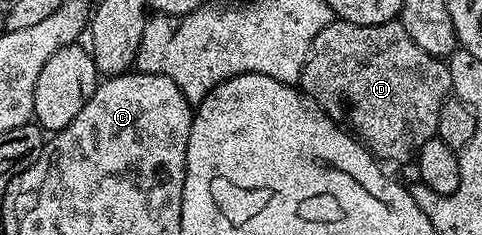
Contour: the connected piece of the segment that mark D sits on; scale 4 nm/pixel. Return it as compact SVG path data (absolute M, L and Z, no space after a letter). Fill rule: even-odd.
M333 20L313 40L307 63L303 65L301 89L308 94L334 122L342 124L358 138L376 159L388 158L393 164L410 162L425 140L437 135L437 116L441 104L452 97L451 67L444 59L429 56L417 48L397 20L385 24L353 24Z

